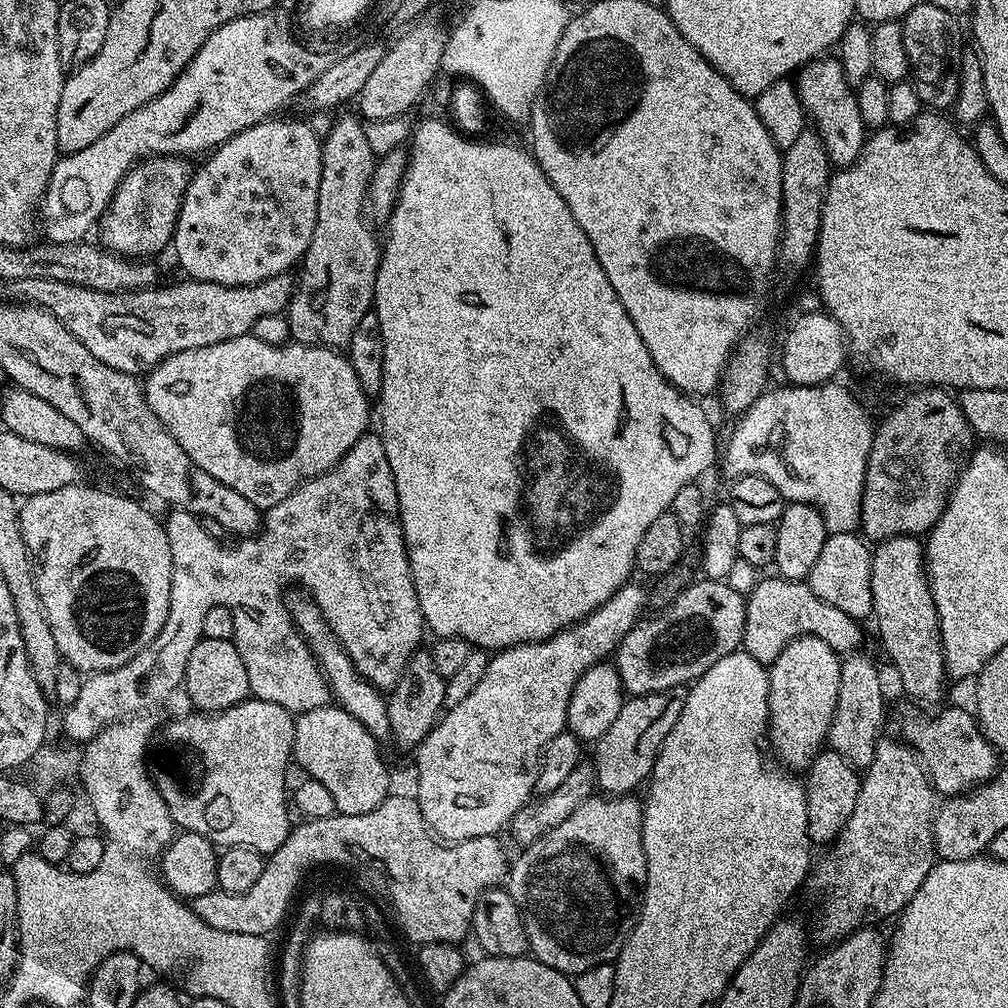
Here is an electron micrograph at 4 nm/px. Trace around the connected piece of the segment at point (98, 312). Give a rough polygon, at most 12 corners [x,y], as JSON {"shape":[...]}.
{"shape":[[291,275],[103,292],[50,278],[53,312],[106,366],[144,374],[285,311]]}

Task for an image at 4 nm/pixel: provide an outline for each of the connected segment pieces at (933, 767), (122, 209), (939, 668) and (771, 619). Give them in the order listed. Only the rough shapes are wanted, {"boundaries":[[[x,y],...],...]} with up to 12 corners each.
{"boundaries":[[[969,709],[905,718],[941,797],[988,783],[998,753]],[[150,156],[100,217],[99,243],[152,258],[176,232],[193,165]],[[915,536],[872,552],[872,616],[908,696],[943,698],[944,647]],[[761,579],[746,596],[742,648],[771,666],[787,644],[822,638],[837,654],[857,620],[806,582]]]}

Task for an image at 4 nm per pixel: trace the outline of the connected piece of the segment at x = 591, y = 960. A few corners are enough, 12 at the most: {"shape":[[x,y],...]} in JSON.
{"shape":[[632,794],[593,795],[507,873],[531,955],[615,961],[648,863]]}

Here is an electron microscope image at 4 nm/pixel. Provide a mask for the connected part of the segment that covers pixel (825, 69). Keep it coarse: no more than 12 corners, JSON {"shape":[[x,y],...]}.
{"shape":[[839,59],[794,83],[829,165],[848,168],[866,129]]}

